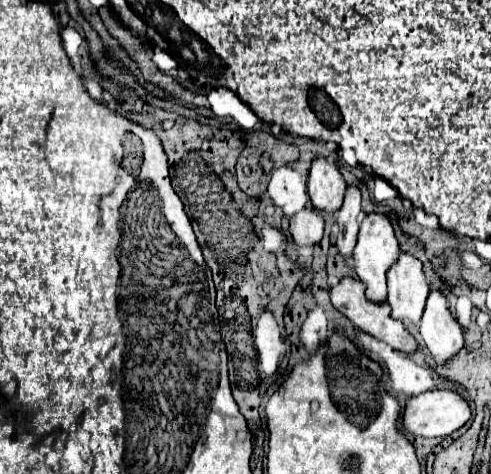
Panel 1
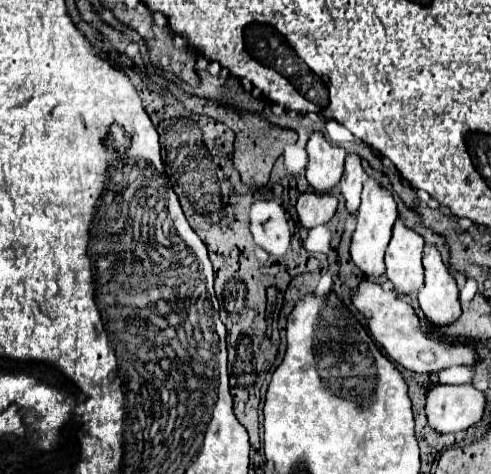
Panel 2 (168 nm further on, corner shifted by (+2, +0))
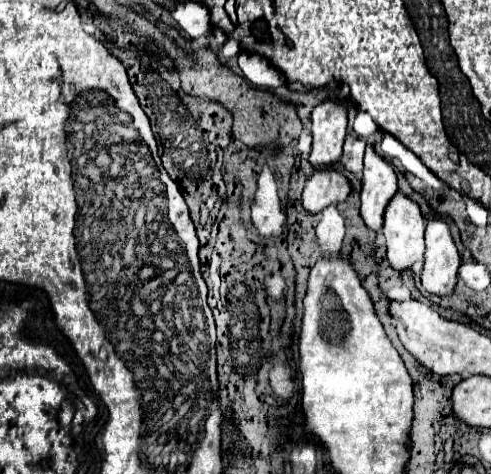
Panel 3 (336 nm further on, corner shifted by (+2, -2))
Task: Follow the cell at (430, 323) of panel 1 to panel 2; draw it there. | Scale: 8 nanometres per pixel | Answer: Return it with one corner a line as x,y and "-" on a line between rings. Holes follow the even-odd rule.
427,245
423,253
425,281
419,291
419,305
425,313
425,319
435,325
449,325
459,319
459,289
449,267
443,263
443,257
435,245

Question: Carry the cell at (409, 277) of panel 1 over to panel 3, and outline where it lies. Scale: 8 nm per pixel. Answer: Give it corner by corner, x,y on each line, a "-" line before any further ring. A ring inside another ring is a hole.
397,193
395,199
385,209
385,223
383,223
383,235
385,235
385,247
387,247
387,259
391,267
399,273
413,269
417,263
423,263
425,243
423,243
423,217
419,211
419,205
411,201
409,197

